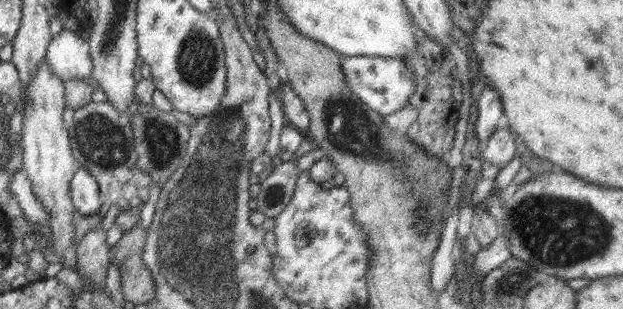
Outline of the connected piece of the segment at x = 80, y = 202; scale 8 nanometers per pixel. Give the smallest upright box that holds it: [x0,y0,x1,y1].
[69,167,103,216]

